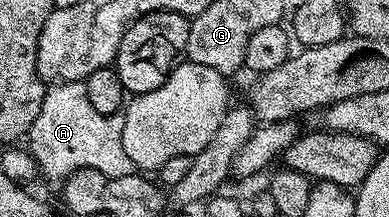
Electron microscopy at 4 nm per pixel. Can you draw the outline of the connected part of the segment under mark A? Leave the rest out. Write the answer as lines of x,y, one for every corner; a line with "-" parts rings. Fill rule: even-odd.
83,81
59,82
45,90
42,110
34,117
34,125
30,125
26,147
36,160
39,174
53,179
56,185
63,184
73,171
82,169
98,169
98,173
106,173
106,177
122,177
134,171
130,157
126,157
126,148
122,146
123,128
123,114
103,115
90,105

